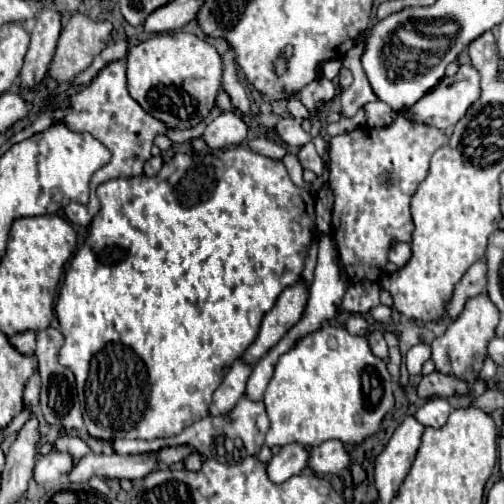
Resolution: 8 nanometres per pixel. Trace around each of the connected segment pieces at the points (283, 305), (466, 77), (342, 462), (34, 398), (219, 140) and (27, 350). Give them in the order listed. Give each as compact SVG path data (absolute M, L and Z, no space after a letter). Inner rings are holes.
M300 279L296 285L286 287L280 293L276 305L264 315L260 333L244 353L244 361L250 365L258 363L260 357L268 353L268 349L272 349L302 319L304 307L308 305L308 289L308 283Z
M460 65L458 73L452 77L444 77L428 95L424 95L418 103L414 103L406 113L406 117L414 123L432 125L438 129L454 127L468 111L468 107L480 97L480 73L472 65Z
M338 439L314 447L308 461L308 467L318 475L336 475L344 471L348 465L350 465L348 447L344 447L344 443L340 443Z
M38 371L28 379L26 383L26 389L24 389L24 401L32 407L38 405L38 393L40 393L40 375Z
M222 113L214 121L206 125L202 139L210 149L224 149L230 145L238 145L246 139L246 123L236 113Z
M24 331L24 333L16 333L10 337L12 347L16 347L22 355L34 355L36 349L36 333L34 331Z

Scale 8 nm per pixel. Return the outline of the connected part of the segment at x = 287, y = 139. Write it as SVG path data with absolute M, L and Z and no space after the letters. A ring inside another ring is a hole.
M282 117L276 125L276 131L282 139L282 143L286 143L286 147L290 149L298 149L302 145L306 145L312 137L300 127L300 121L294 117Z

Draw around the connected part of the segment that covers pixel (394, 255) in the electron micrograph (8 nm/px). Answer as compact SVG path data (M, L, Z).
M396 241L396 243L392 245L392 249L390 249L390 261L392 261L394 265L398 265L398 267L402 267L402 265L410 259L410 255L412 255L412 251L410 251L410 245L408 245L408 243Z

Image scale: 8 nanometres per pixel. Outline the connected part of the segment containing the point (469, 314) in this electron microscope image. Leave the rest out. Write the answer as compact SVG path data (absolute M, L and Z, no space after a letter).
M480 293L468 299L464 311L448 325L446 333L432 341L432 361L436 365L436 371L454 373L460 379L474 383L478 379L484 359L488 357L486 345L494 337L498 321L500 321L500 313L496 311L496 305L488 299L488 295Z

